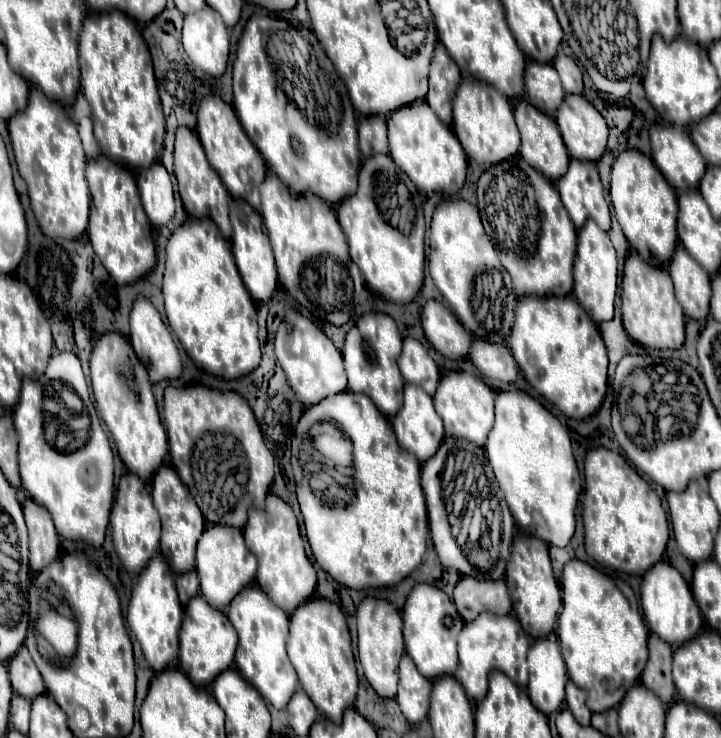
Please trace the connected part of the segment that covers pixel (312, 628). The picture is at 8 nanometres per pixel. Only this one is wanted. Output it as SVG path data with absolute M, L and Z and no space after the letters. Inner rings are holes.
M309 598L301 604L289 618L287 654L315 708L319 708L319 712L329 720L341 720L343 710L351 708L355 702L359 680L355 672L349 628L339 606L323 598Z

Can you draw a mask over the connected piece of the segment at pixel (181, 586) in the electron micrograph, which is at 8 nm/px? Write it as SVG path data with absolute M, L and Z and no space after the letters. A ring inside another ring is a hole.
M187 572L183 576L175 576L175 584L177 584L179 600L181 600L183 606L187 606L191 596L199 594L199 578L197 578L195 572Z

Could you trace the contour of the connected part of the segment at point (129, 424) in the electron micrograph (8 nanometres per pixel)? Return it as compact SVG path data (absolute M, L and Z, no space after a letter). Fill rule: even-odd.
M109 332L95 344L91 354L91 388L99 416L115 440L119 458L129 472L145 482L151 480L167 454L167 434L159 418L145 366L135 358L129 340L121 334Z

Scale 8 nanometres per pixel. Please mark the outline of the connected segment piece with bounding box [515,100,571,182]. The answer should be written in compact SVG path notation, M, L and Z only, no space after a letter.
M523 100L515 106L515 122L517 122L519 134L521 134L519 154L523 156L523 160L527 160L527 164L531 164L543 176L547 176L547 180L551 180L551 182L559 180L559 176L563 176L563 172L567 172L567 164L571 158L567 154L563 138L559 136L559 128L557 128L555 120L551 120L547 114L539 112L535 106L531 106L529 102Z

